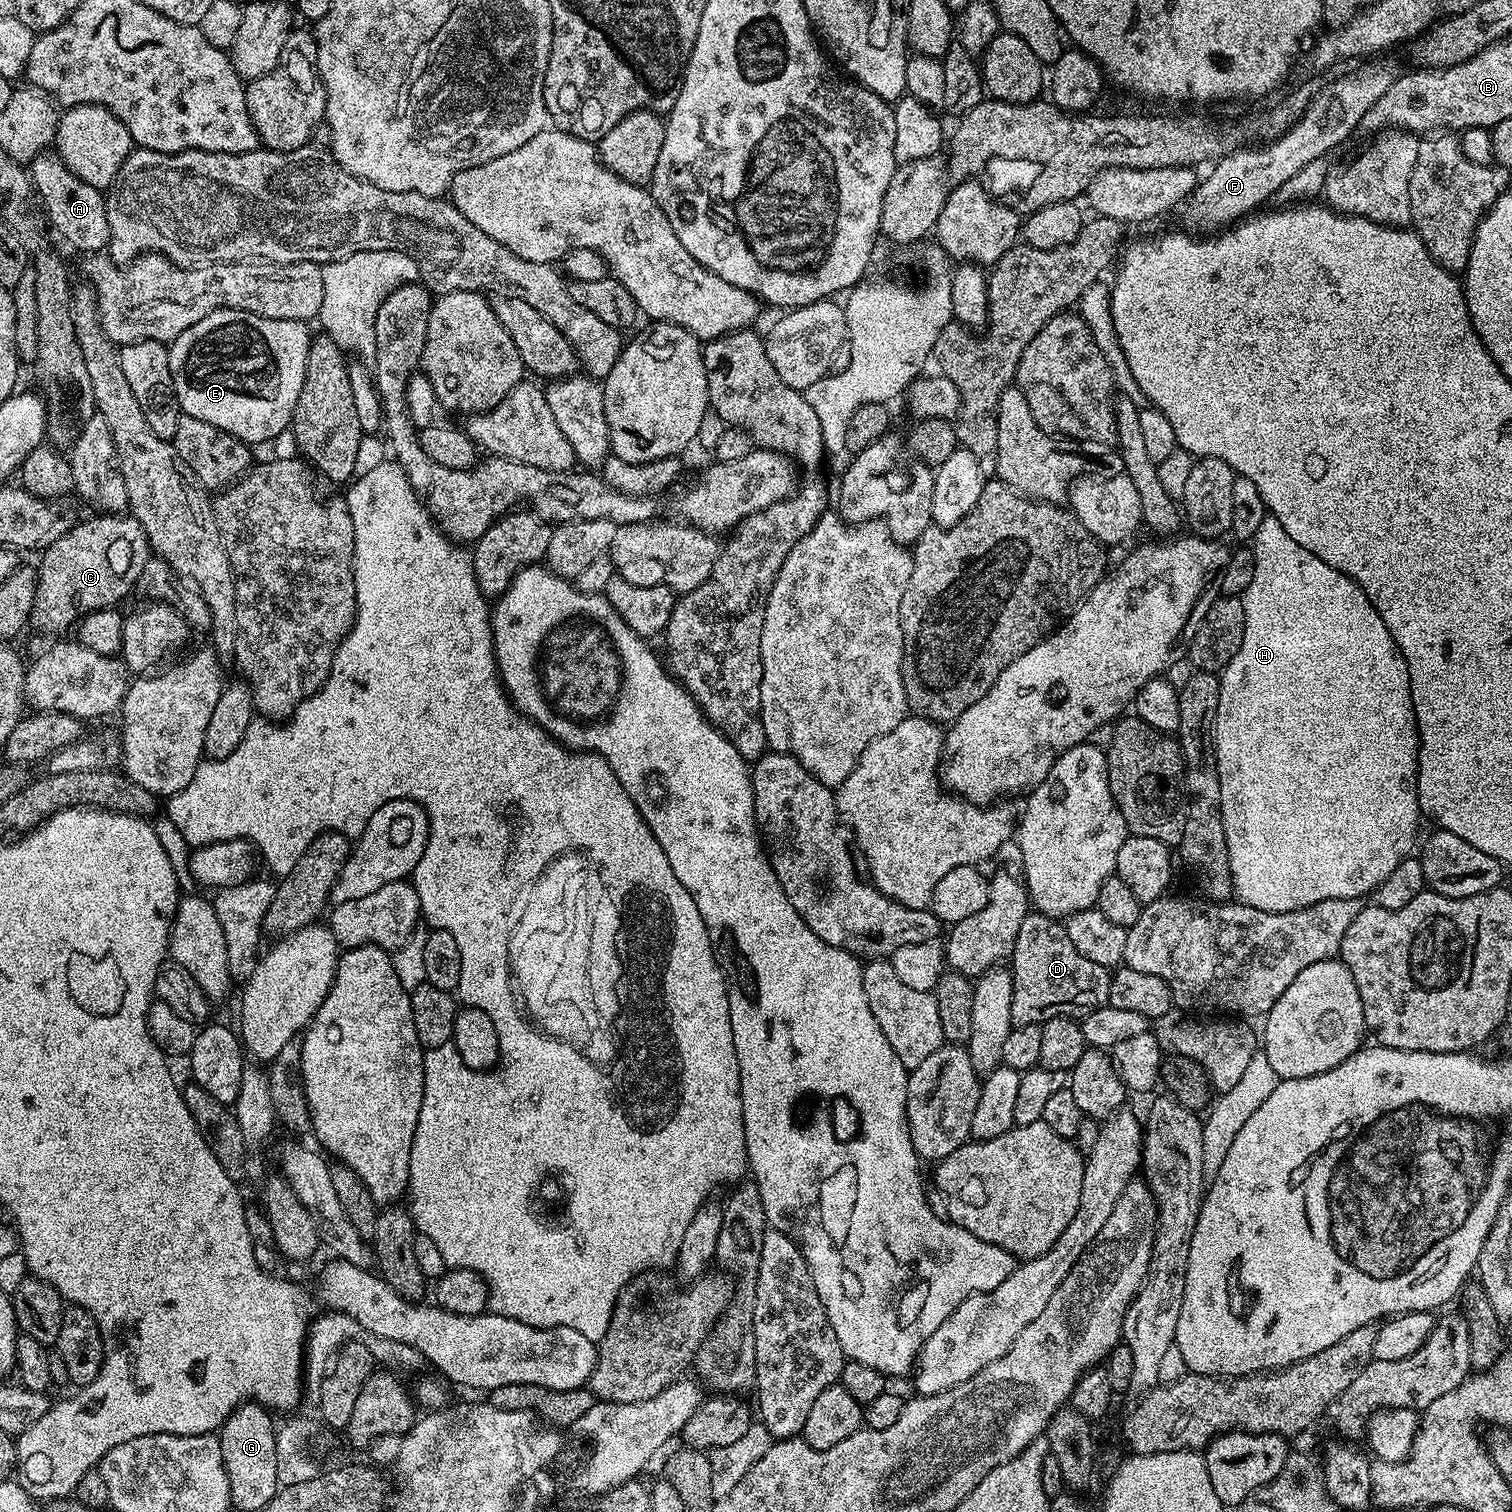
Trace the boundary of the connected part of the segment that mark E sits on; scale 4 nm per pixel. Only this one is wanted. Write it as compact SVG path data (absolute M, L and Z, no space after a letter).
M233 308L214 310L202 318L202 322L194 322L190 330L182 330L176 340L171 341L168 353L170 354L170 374L174 378L174 390L176 400L180 403L180 411L183 415L202 418L202 422L210 422L210 426L218 426L218 430L226 430L231 436L237 436L249 446L257 446L263 440L272 440L289 431L294 406L298 402L298 394L302 394L302 382L306 378L306 358L308 357L309 325L302 320L279 320L278 318L262 318L258 314L250 314Z

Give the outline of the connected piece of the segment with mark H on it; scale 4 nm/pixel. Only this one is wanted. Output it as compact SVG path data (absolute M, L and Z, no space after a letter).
M1268 515L1262 522L1258 534L1250 541L1250 547L1256 561L1254 562L1254 579L1250 581L1250 586L1244 591L1242 597L1242 607L1244 609L1242 646L1238 650L1238 654L1234 654L1234 658L1224 668L1224 671L1219 673L1218 718L1216 719L1214 733L1216 769L1218 770L1218 782L1222 790L1222 830L1226 834L1228 861L1232 871L1232 890L1235 899L1239 903L1249 904L1258 910L1266 910L1267 912L1289 912L1290 910L1305 908L1314 902L1326 902L1330 898L1360 900L1364 898L1367 892L1368 895L1375 893L1376 887L1384 881L1386 874L1390 874L1390 870L1394 870L1394 866L1398 866L1398 862L1402 862L1411 853L1408 851L1411 850L1412 843L1416 840L1416 827L1419 826L1420 820L1422 821L1422 813L1418 806L1418 790L1416 789L1416 763L1420 752L1420 738L1416 731L1416 715L1412 709L1412 691L1410 690L1408 667L1405 661L1398 662L1398 658L1392 656L1394 654L1392 647L1394 647L1395 643L1392 639L1386 640L1386 638L1392 638L1390 630L1386 630L1386 622L1382 622L1378 610L1374 610L1370 598L1366 598L1364 591L1345 572L1334 570L1334 566L1326 566L1326 562L1322 562L1322 558L1318 558L1314 554L1310 554L1310 550L1298 546L1298 542L1294 542L1294 538L1290 538L1290 534L1286 534L1286 530L1282 530L1282 522L1278 522L1271 515Z

